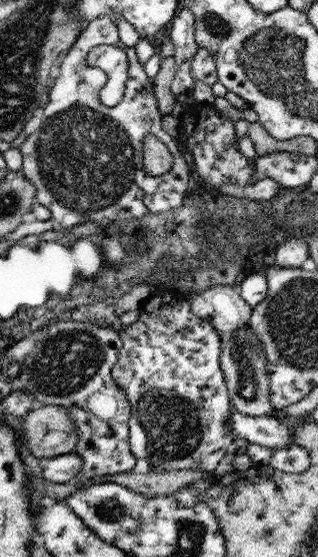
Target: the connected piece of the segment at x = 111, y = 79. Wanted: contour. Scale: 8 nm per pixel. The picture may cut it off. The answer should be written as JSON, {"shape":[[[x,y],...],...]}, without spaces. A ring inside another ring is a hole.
{"shape":[[[94,46],[88,52],[86,63],[91,68],[100,69],[106,82],[100,90],[100,101],[108,107],[114,107],[123,98],[128,79],[128,56],[116,46]]]}

